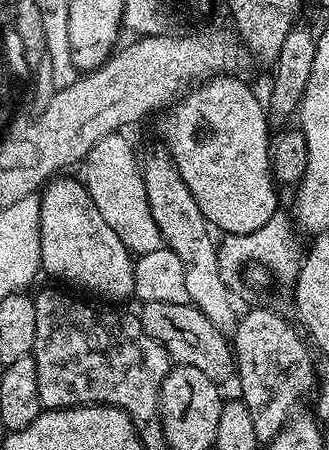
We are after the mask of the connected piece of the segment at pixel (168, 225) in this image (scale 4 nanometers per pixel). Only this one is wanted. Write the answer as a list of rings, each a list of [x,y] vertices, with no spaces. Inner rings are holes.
[[[158,148],[149,150],[141,161],[141,172],[153,219],[166,246],[174,251],[186,268],[185,287],[189,292],[190,302],[218,329],[226,333],[232,332],[237,312],[235,313],[229,295],[230,288],[221,275],[216,240],[209,235],[211,231],[203,209],[197,205],[192,192],[185,186],[166,148]]]

